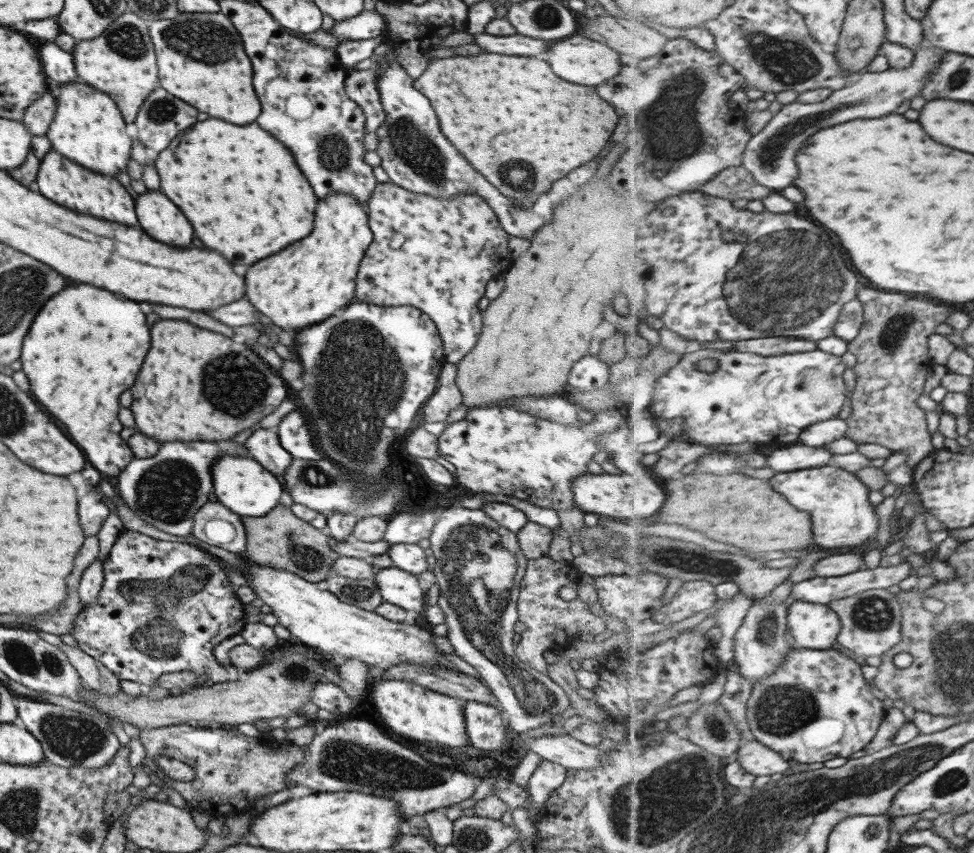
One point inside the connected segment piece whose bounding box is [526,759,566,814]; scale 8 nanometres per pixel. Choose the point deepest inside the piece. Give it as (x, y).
(547, 776)

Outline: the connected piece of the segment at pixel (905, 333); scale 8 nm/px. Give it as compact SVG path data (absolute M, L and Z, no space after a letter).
M861 288L858 300L864 305L864 327L854 341L848 343L848 351L857 358L853 366L857 375L856 389L852 394L852 415L848 422L847 437L857 445L879 444L890 448L893 452L905 452L908 454L906 464L911 468L928 457L935 449L931 444L931 432L925 420L925 411L918 405L922 395L927 374L933 366L930 357L929 337L935 334L935 328L945 323L953 312L947 306L937 306L927 300L911 298L907 294L897 292L883 292L873 288Z

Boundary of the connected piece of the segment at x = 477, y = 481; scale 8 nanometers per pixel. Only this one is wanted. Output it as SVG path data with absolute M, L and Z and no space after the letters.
M492 405L467 409L462 420L447 424L437 437L437 454L455 467L454 482L467 486L467 490L477 494L503 494L526 500L541 508L559 510L572 504L571 481L587 473L587 463L599 451L600 436L603 433L619 430L620 421L605 412L595 413L591 422L583 426L567 426L537 418L525 411Z

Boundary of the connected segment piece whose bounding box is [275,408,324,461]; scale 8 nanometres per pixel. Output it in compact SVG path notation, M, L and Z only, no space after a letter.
M297 408L285 414L275 428L279 444L292 458L323 459L324 455L315 447L309 426Z

